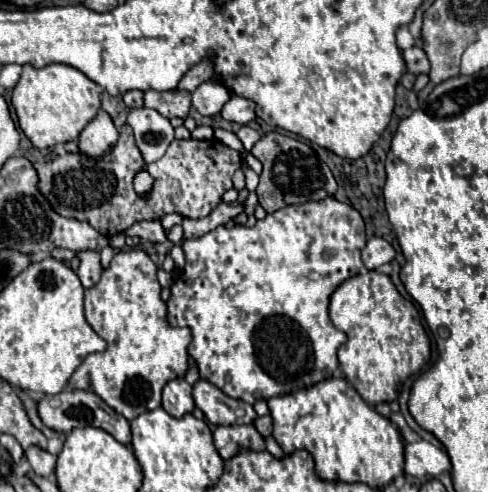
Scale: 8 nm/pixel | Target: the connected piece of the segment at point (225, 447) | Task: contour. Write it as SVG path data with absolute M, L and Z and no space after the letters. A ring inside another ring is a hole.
M251 424L249 426L217 426L217 430L213 432L213 440L223 460L237 456L241 450L253 450L253 452L265 450L263 436Z

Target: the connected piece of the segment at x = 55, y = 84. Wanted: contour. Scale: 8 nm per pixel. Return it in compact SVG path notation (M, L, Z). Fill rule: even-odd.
M25 64L21 78L13 88L11 104L17 112L21 130L33 142L33 146L51 148L79 136L79 132L89 120L95 118L97 110L101 108L101 96L99 86L77 68L67 64L51 64L49 68L37 70L31 64Z

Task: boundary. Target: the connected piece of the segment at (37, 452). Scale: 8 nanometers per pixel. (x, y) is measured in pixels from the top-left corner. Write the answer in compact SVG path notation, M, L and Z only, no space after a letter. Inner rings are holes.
M31 446L25 450L25 456L33 468L33 472L37 476L49 476L53 470L55 470L55 462L57 462L57 454L51 454L43 448L37 448L37 446Z

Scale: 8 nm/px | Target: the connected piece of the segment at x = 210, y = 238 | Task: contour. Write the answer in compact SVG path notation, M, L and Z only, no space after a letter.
M325 198L321 202L285 206L277 212L273 212L273 214L267 214L263 220L257 220L257 224L251 226L251 228L247 228L247 226L233 226L233 228L219 226L219 228L207 232L205 236L199 236L199 238L193 238L193 240L183 240L181 248L185 252L187 264L183 268L183 274L171 286L171 298L167 300L167 322L169 322L169 326L187 326L187 328L191 328L193 342L189 346L189 354L197 362L199 376L203 380L215 384L227 396L237 398L237 400L245 400L249 404L255 404L257 400L269 400L273 396L283 396L283 394L287 396L287 394L299 392L303 388L311 388L311 386L331 378L333 372L339 366L337 350L347 340L347 336L341 330L337 330L329 320L329 310L327 310L329 308L329 296L333 294L333 290L343 280L347 280L353 274L363 270L361 250L365 246L365 240L367 240L365 238L365 224L363 224L361 214L345 202L337 202L335 198Z

